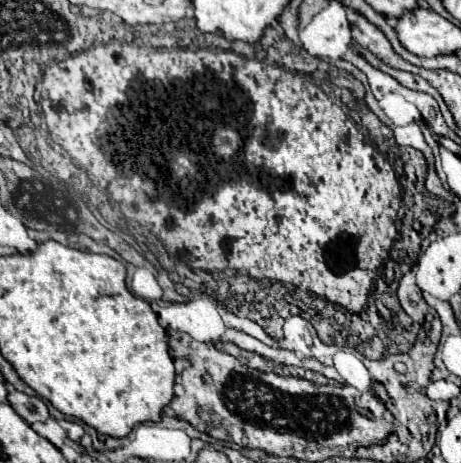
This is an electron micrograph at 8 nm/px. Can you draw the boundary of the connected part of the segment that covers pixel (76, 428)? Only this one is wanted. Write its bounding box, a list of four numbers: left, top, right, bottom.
[57,419,83,441]

